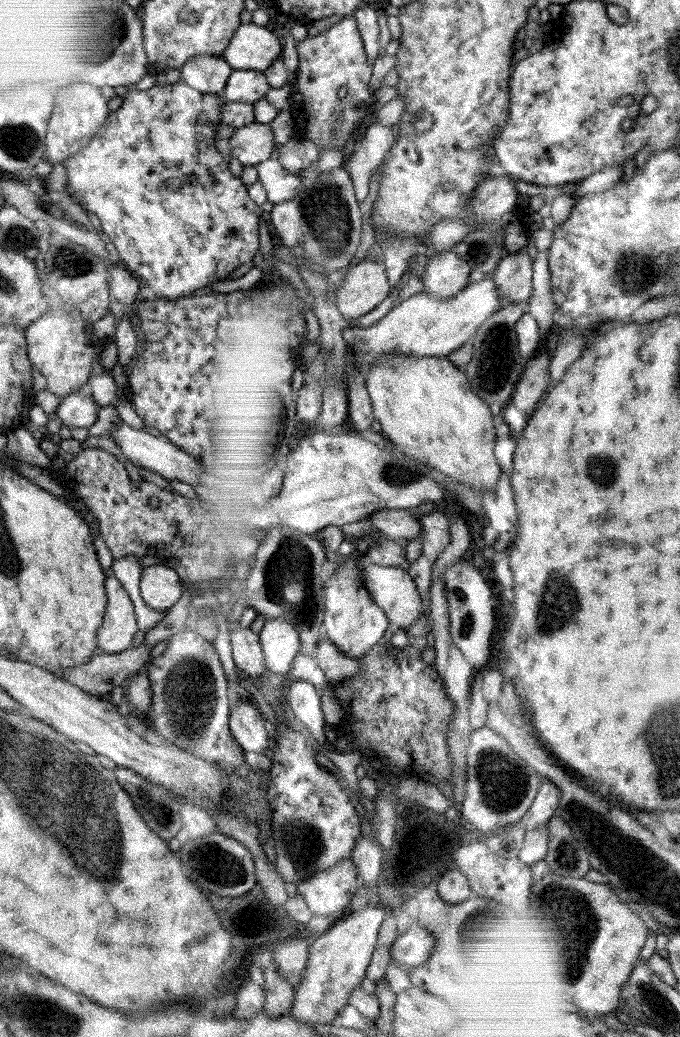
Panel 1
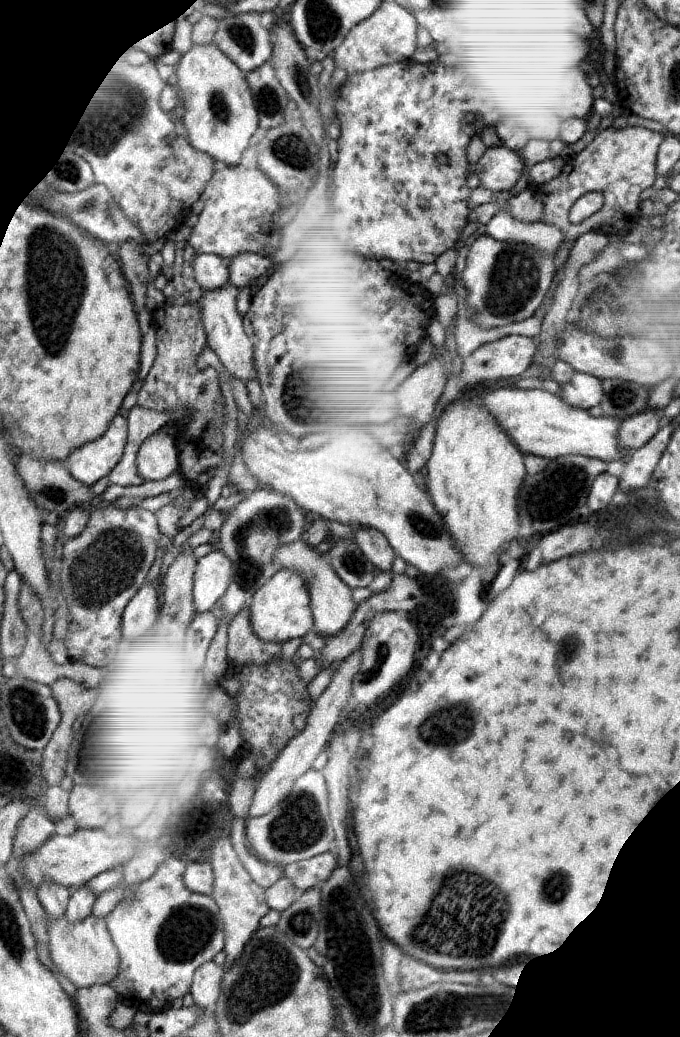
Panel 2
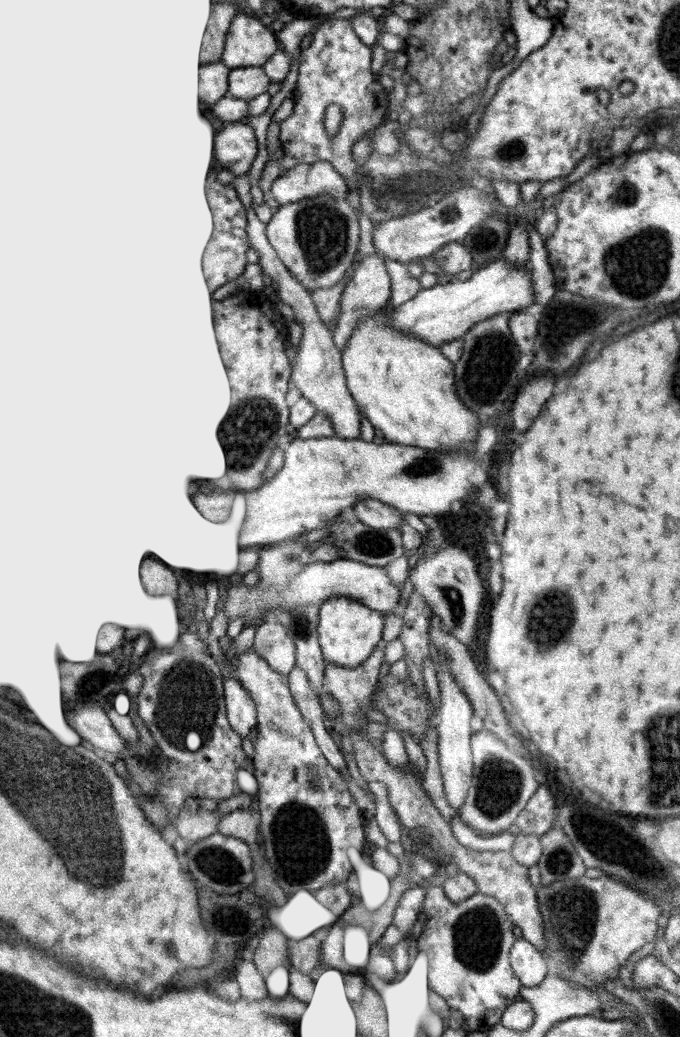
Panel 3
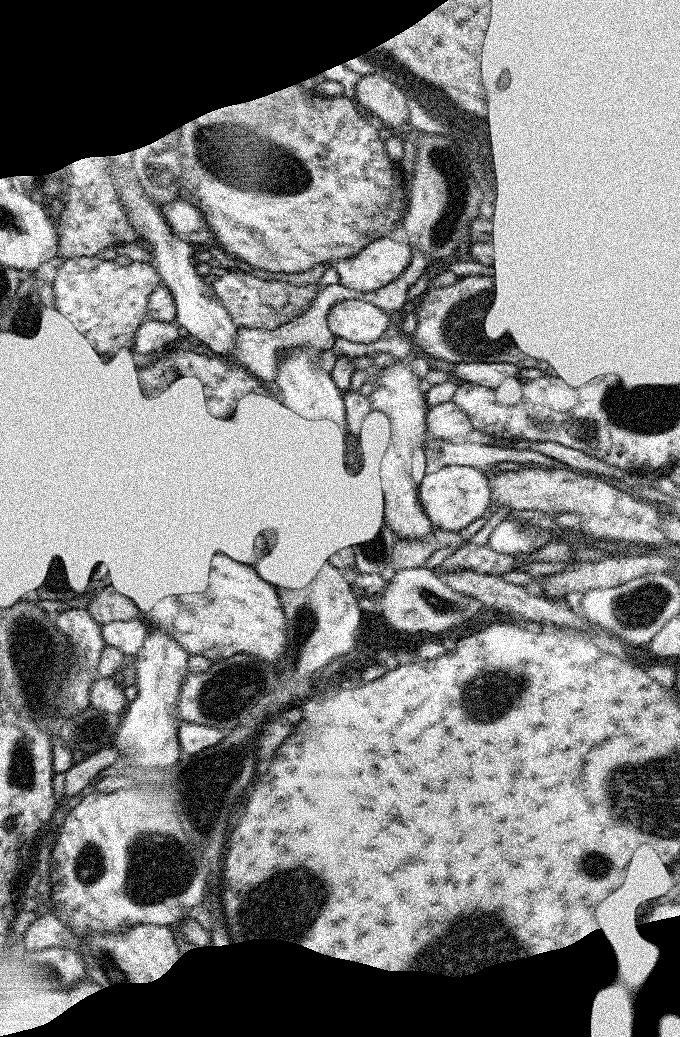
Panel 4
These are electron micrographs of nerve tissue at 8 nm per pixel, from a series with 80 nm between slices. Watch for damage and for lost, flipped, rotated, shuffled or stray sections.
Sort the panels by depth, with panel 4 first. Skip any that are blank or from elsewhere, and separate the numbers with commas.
4, 3, 2, 1

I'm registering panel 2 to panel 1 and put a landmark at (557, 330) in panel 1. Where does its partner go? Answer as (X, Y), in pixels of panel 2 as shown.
(627, 508)

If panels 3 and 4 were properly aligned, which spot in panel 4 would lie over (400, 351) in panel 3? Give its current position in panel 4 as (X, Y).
(190, 616)

